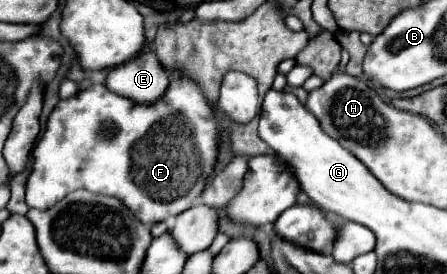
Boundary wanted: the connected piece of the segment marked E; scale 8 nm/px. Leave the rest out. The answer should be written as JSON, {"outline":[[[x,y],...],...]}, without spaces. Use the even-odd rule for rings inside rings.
{"outline":[[[144,49],[136,59],[112,69],[106,87],[134,103],[150,105],[162,99],[168,83],[168,73],[158,63],[156,53]]]}

